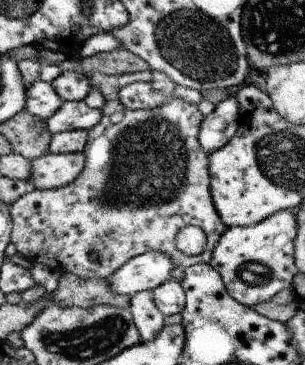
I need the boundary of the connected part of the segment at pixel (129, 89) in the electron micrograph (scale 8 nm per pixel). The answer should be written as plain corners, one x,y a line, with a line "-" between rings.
156,72
151,82
127,84
119,90
118,96
121,104
132,111
153,110
171,100
183,100
187,104
197,106
203,100
200,92
185,86
177,86
173,79
167,78
163,72

